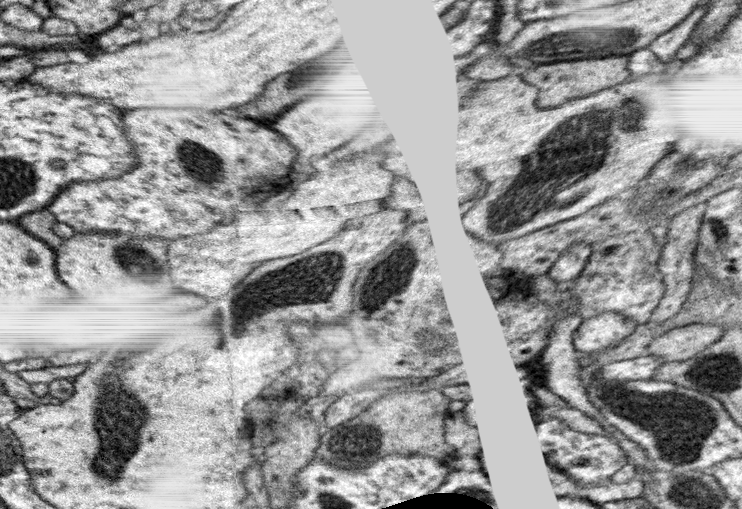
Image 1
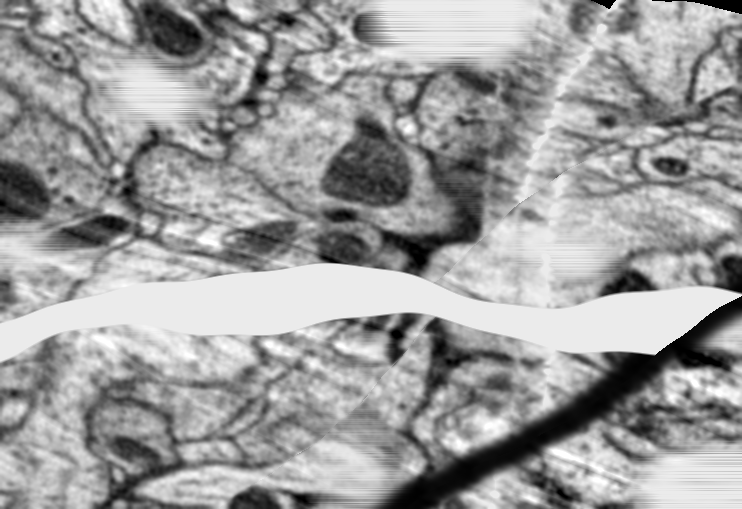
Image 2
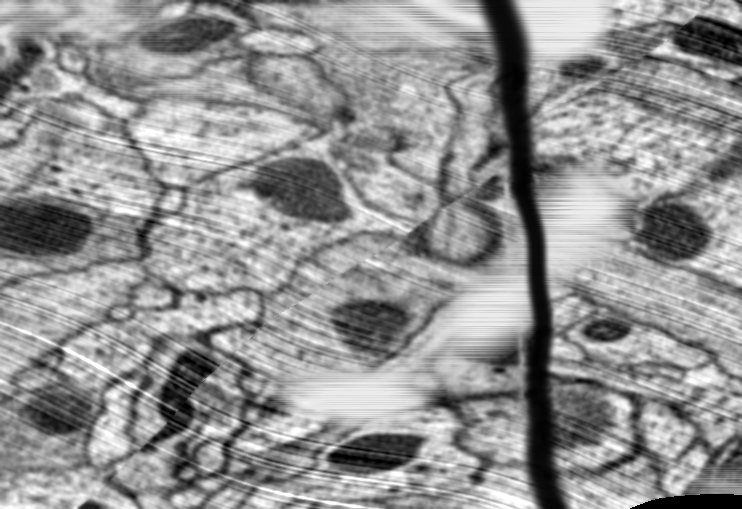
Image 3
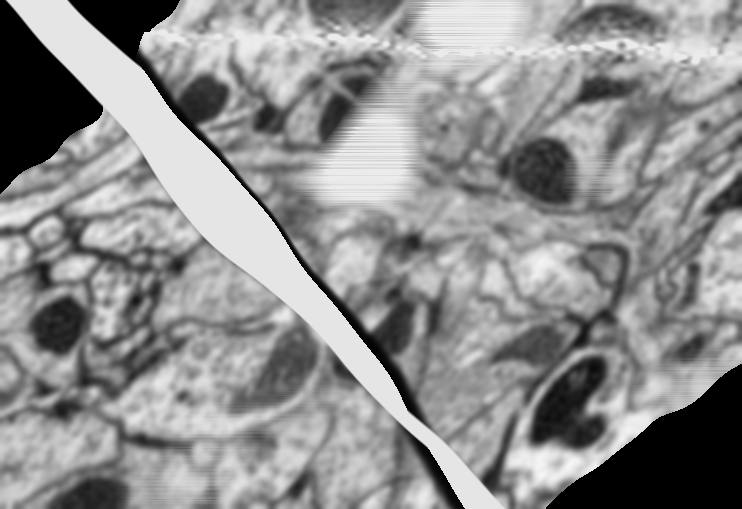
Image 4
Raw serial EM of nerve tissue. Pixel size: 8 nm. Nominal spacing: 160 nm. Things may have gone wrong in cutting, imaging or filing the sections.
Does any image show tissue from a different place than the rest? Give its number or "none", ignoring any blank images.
none

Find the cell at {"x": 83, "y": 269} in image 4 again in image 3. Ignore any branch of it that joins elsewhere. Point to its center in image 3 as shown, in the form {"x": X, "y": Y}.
{"x": 210, "y": 458}

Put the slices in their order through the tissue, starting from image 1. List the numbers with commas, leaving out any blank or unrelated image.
1, 2, 3, 4

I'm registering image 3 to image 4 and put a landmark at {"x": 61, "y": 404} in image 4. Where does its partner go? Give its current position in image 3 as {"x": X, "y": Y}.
{"x": 113, "y": 317}

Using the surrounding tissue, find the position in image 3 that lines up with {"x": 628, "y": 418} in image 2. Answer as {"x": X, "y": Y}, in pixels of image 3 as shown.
{"x": 621, "y": 81}

